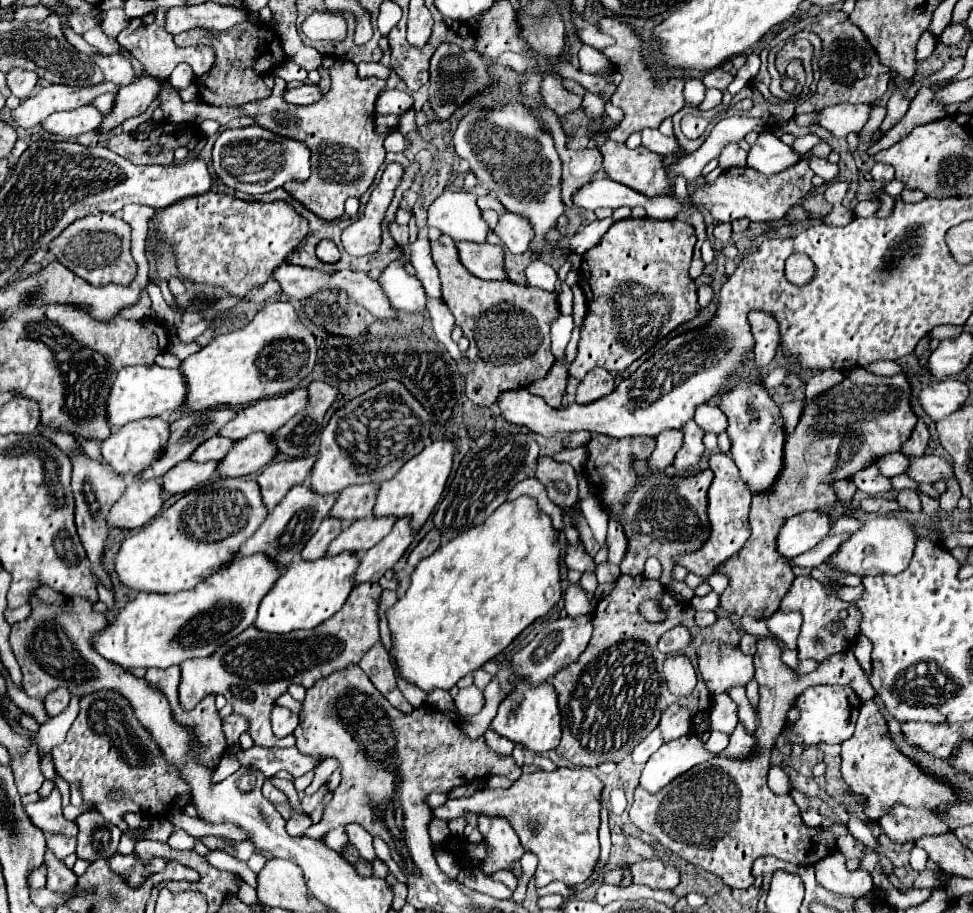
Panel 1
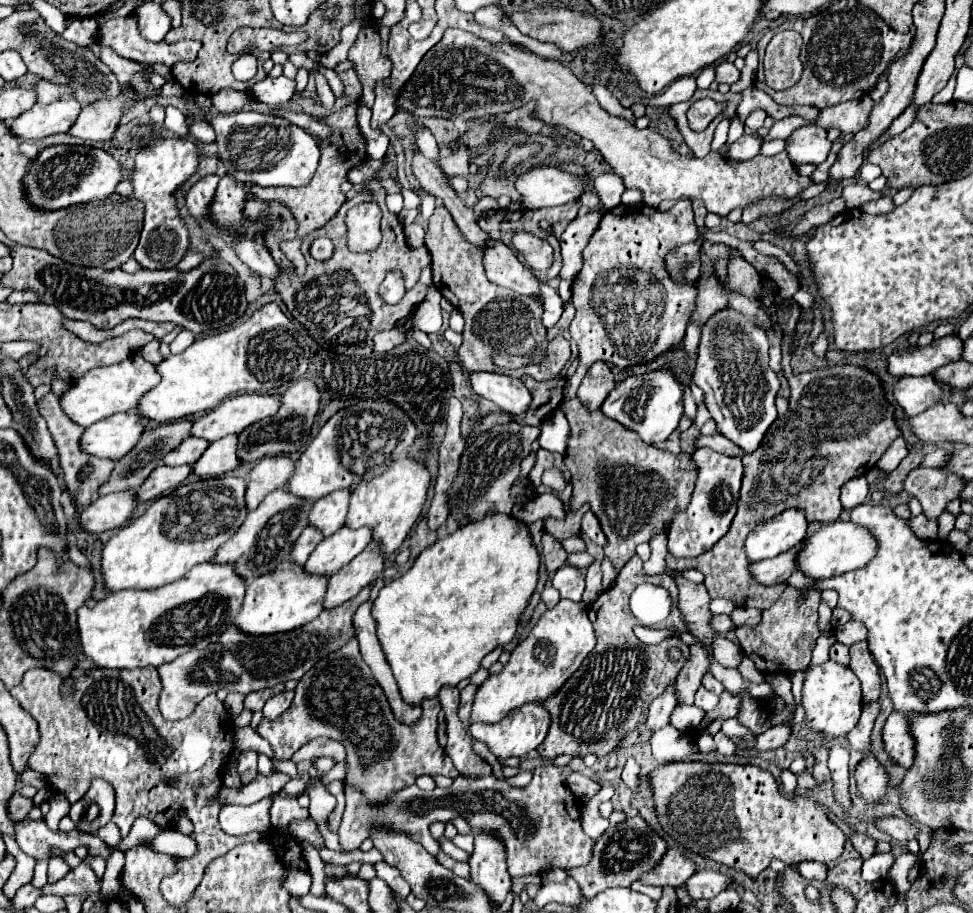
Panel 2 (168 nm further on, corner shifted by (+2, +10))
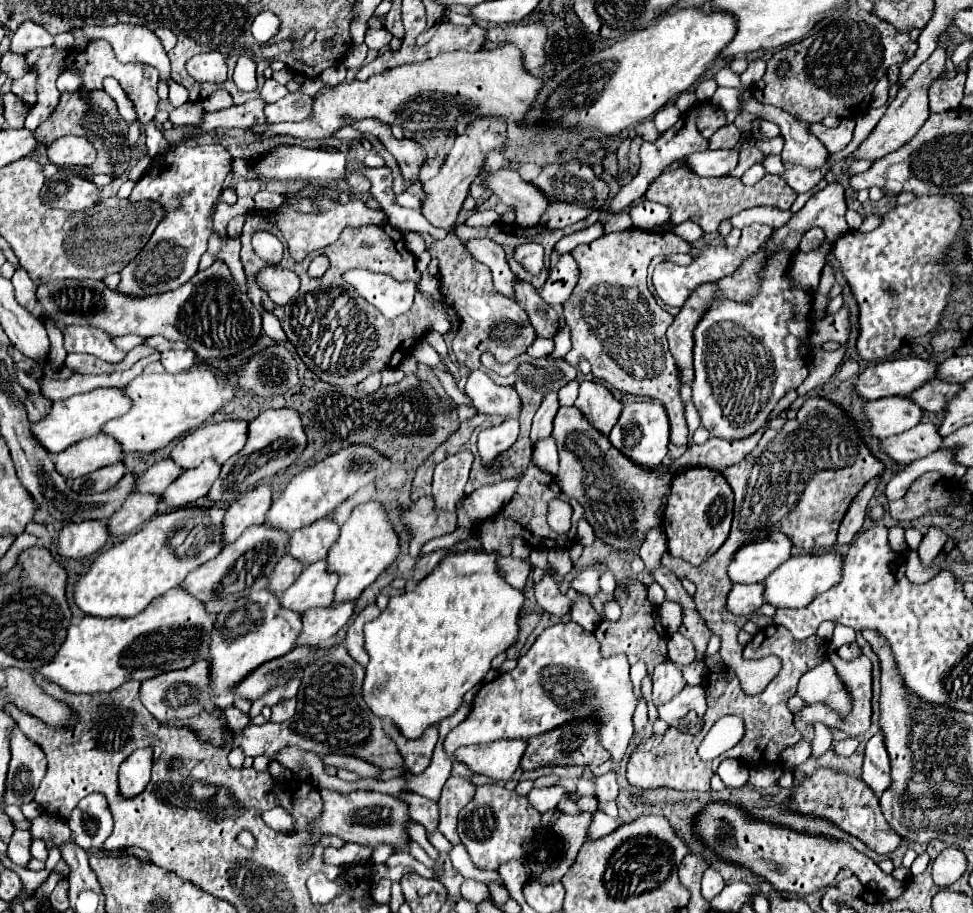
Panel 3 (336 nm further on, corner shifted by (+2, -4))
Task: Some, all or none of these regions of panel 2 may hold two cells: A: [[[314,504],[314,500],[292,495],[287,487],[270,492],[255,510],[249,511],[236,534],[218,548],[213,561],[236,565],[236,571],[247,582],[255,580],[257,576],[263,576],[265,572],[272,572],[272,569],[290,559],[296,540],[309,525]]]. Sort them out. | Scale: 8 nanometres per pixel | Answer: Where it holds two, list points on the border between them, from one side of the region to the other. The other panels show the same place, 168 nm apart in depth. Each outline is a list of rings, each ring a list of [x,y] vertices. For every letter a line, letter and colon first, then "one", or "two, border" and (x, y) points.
A: one

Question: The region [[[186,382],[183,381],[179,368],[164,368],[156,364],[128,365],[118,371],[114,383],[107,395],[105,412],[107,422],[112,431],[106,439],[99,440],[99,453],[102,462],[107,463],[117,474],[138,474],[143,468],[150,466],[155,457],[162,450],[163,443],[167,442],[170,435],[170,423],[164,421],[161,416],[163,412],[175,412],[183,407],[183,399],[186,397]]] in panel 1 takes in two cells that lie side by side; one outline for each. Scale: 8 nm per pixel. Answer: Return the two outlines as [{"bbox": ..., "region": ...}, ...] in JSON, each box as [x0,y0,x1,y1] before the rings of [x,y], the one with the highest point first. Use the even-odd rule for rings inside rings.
[{"bbox":[105,364,186,428],"region":[[[156,364],[128,365],[118,371],[114,383],[107,395],[105,412],[111,428],[142,420],[143,418],[159,417],[163,412],[175,412],[183,407],[186,397],[186,382],[183,381],[179,368],[164,368]]]},{"bbox":[99,417,170,474],"region":[[[160,417],[143,418],[129,422],[117,429],[112,428],[106,439],[99,440],[99,453],[102,462],[107,463],[117,474],[138,474],[143,468],[150,466],[155,457],[162,450],[163,443],[167,442],[170,423]]]}]

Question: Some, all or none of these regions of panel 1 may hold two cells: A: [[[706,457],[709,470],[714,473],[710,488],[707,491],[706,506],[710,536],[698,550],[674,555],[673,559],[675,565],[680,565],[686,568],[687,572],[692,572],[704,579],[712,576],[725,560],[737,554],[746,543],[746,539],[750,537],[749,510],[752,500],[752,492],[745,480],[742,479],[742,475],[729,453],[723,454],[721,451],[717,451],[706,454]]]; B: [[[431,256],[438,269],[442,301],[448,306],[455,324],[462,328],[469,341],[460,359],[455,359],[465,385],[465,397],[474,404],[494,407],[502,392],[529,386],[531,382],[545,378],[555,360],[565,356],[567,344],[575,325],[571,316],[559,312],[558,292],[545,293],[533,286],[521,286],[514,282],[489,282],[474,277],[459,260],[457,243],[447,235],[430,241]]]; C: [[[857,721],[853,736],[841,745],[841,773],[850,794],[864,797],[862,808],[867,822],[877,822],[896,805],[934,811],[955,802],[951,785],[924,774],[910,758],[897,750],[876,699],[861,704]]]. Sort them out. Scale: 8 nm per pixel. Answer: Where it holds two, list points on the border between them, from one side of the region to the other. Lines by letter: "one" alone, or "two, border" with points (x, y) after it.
A: one
B: two, border (559, 312), (549, 323), (550, 351), (556, 359)
C: one

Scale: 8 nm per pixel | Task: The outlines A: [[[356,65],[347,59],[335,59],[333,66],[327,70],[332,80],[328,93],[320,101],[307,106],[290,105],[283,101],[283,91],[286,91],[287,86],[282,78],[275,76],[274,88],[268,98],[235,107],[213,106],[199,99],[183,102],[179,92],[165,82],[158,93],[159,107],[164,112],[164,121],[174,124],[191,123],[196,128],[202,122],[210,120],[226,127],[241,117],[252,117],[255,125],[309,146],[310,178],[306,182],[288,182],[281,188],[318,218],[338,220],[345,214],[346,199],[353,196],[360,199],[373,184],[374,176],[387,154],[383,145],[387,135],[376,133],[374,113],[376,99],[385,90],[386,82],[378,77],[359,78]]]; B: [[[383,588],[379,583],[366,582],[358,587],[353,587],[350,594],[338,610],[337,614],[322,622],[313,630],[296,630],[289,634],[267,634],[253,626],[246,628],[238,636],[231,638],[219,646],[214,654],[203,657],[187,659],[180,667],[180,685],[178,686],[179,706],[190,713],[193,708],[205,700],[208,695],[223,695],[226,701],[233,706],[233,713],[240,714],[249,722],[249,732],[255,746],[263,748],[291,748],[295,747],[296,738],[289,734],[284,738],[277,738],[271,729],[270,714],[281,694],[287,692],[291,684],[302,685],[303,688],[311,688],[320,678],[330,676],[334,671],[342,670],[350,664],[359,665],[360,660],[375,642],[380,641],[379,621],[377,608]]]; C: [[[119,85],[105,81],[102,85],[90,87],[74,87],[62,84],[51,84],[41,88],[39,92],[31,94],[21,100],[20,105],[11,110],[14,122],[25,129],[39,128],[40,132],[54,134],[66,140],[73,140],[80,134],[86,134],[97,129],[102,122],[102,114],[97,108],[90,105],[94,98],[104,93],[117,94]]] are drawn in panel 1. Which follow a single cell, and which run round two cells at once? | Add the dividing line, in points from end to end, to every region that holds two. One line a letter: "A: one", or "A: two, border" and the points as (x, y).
A: one
B: one
C: two, border (89, 104), (85, 103), (72, 109), (54, 111), (39, 125), (39, 128)

